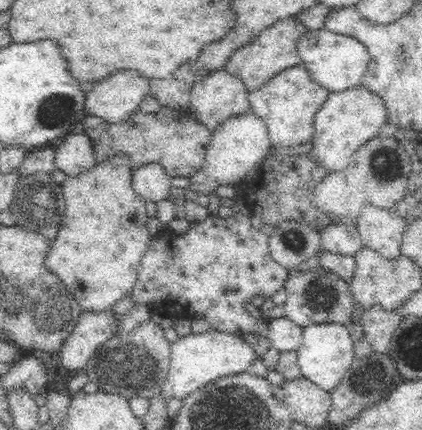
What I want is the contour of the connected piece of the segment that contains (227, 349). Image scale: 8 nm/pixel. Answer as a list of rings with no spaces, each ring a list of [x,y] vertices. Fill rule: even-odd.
[[[211,328],[206,332],[193,332],[170,343],[170,368],[161,392],[167,398],[183,400],[187,394],[197,390],[205,383],[230,374],[248,370],[253,362],[259,360],[255,344],[240,334]]]

